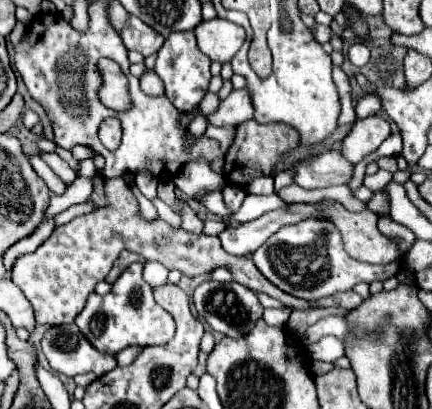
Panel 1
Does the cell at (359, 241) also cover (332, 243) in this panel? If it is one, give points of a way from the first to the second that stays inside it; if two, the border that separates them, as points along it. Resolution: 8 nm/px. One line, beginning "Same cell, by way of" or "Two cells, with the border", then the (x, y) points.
Two cells, with the border (330, 219), (334, 221), (334, 224), (341, 232), (345, 251), (350, 258), (373, 265), (386, 265), (393, 262)

